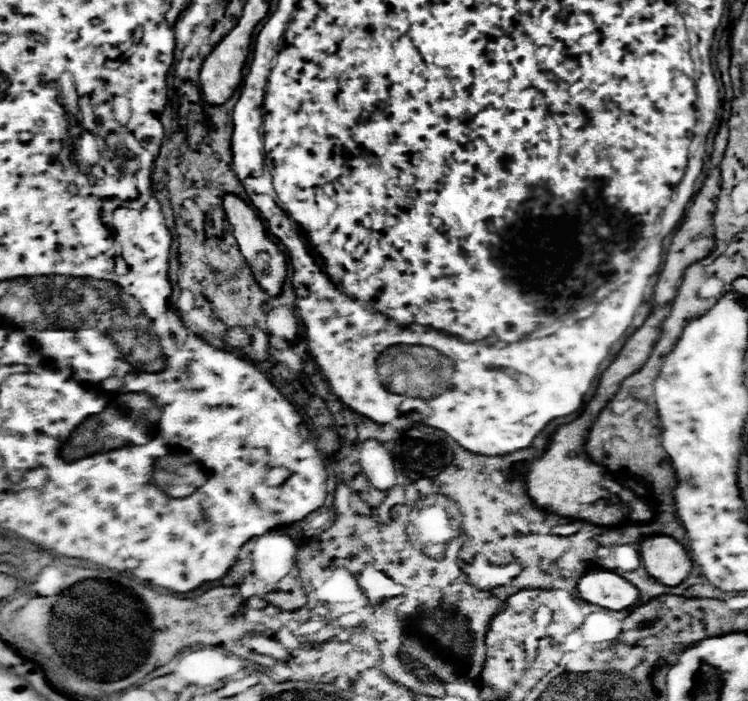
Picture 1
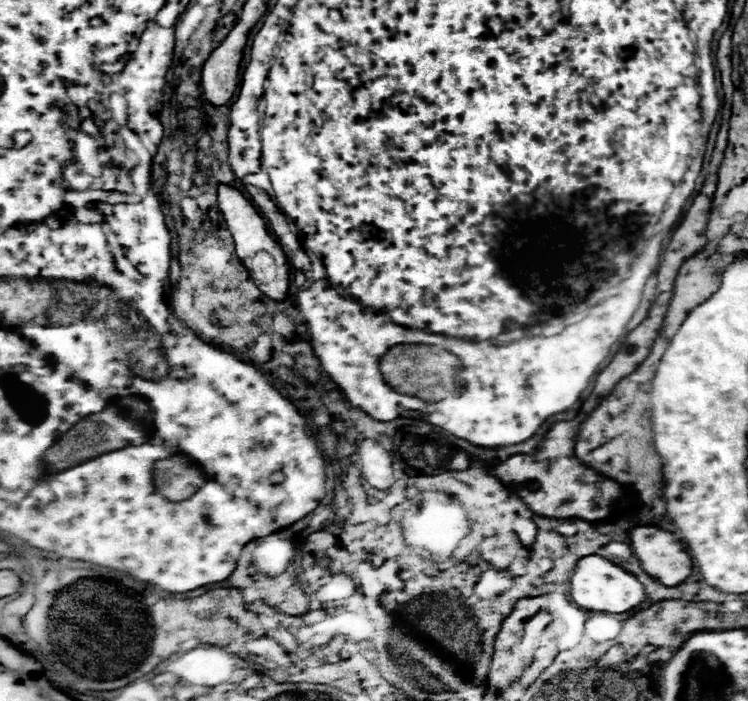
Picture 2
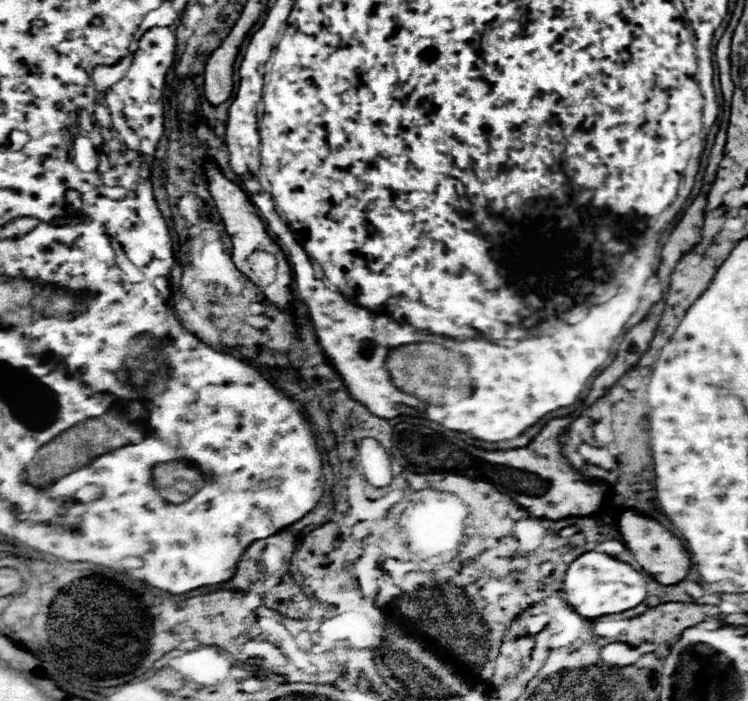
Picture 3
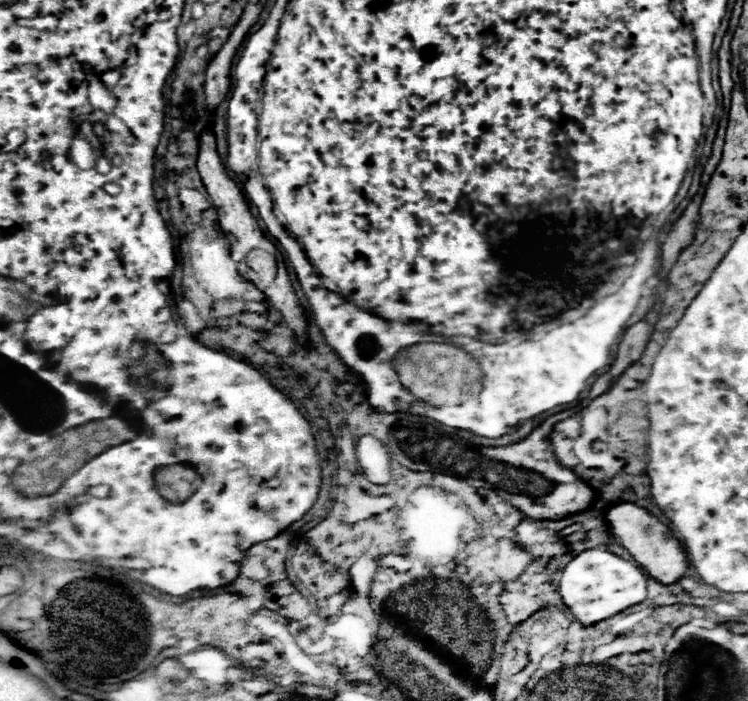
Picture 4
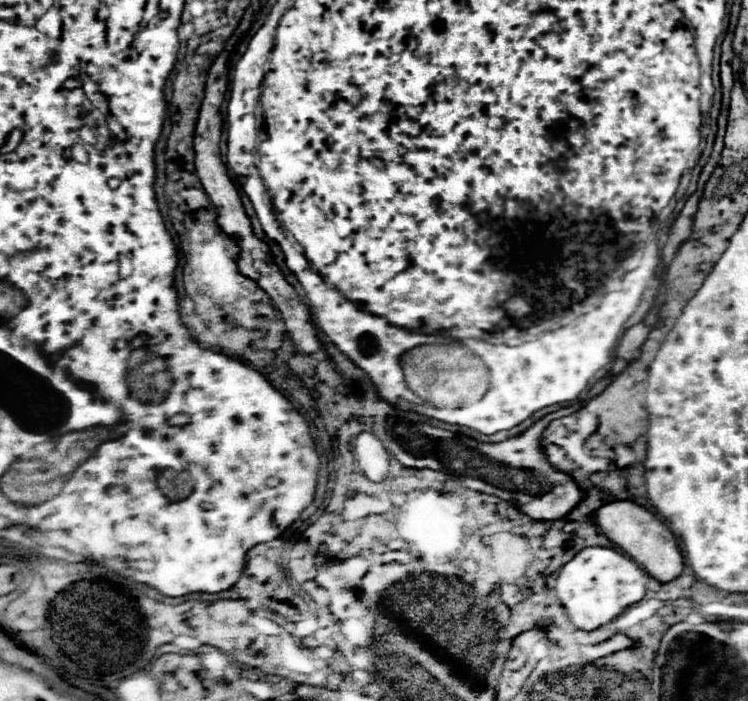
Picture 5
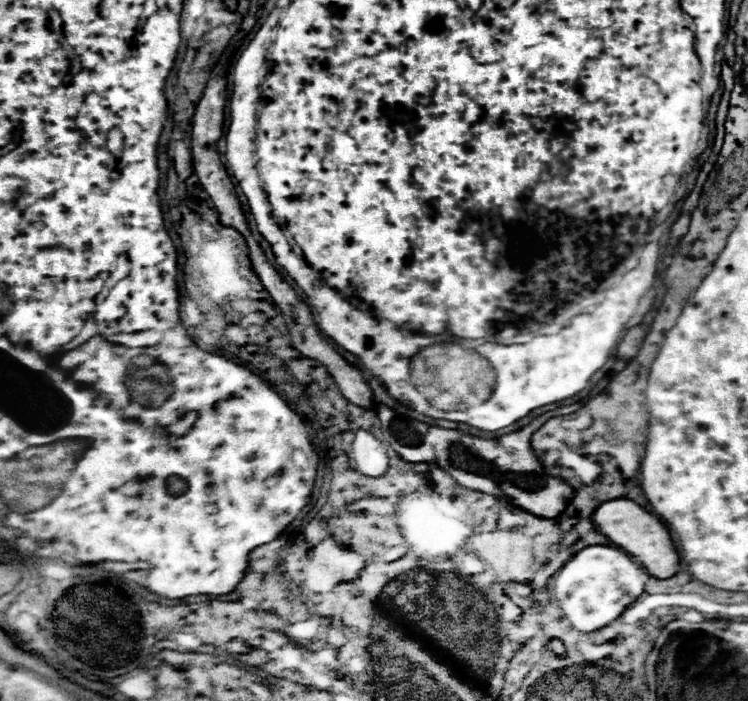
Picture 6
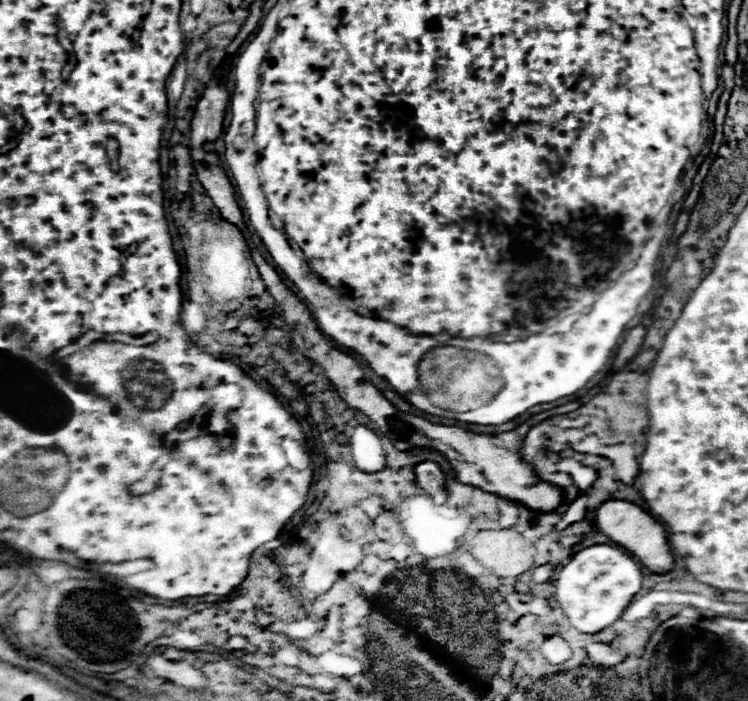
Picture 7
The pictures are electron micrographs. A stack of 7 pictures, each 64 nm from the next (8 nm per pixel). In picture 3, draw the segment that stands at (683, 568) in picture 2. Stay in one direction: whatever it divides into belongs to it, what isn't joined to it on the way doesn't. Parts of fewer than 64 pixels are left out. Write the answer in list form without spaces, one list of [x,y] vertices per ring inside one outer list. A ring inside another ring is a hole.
[[[626,510],[620,514],[620,532],[622,532],[624,544],[634,554],[638,566],[644,572],[648,572],[656,582],[669,586],[682,582],[688,576],[692,566],[688,550],[684,548],[682,540],[676,538],[670,530],[666,530],[660,522],[646,518],[642,514],[636,514],[634,510]]]

